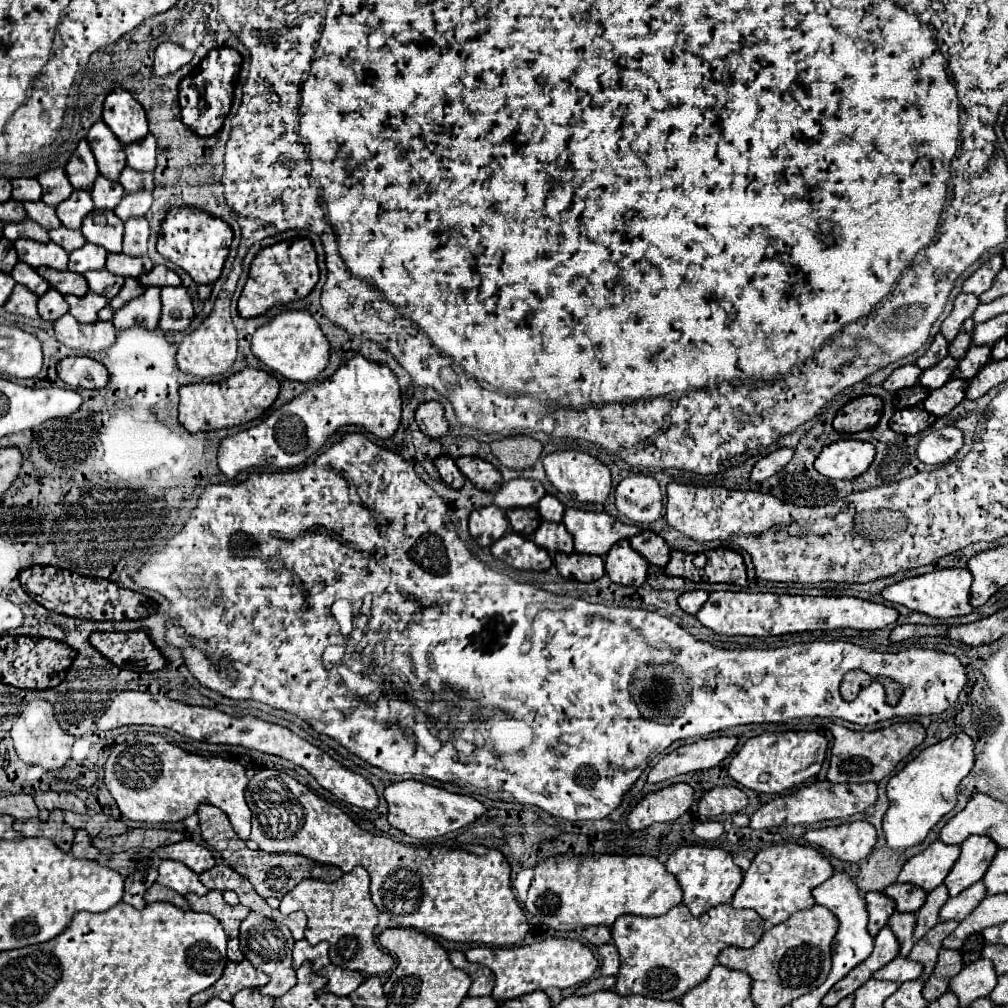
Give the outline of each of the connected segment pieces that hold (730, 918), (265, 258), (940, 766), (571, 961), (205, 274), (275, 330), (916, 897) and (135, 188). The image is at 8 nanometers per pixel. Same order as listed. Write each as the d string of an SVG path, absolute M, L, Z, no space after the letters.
M679 903L673 909L669 909L665 915L659 917L637 917L637 915L621 915L613 927L613 943L621 955L621 967L617 973L615 989L619 995L647 995L655 999L681 999L689 989L697 987L709 971L717 965L717 955L721 949L735 945L735 947L753 947L761 935L763 935L765 921L759 917L753 909L735 909L729 903L717 905L715 909L709 909L707 913L693 917L689 909Z
M289 239L289 241L275 243L271 247L265 247L251 261L249 279L237 303L239 315L243 319L253 319L253 317L265 315L275 305L285 305L285 303L305 299L315 287L317 279L319 279L317 255L309 239Z
M955 733L947 739L923 749L887 783L889 809L883 817L883 833L887 847L909 849L919 845L931 827L949 813L957 803L957 785L973 769L973 739L967 733Z
M547 937L539 943L523 947L473 947L465 955L471 963L485 965L493 971L495 975L493 999L497 1001L515 999L525 993L533 993L537 989L541 991L545 991L547 987L565 989L577 983L585 983L593 977L597 969L597 959L591 953L591 949L577 939Z
M183 207L169 211L169 215L165 217L161 225L161 235L157 239L157 251L177 267L187 271L197 285L213 285L221 275L231 241L233 231L225 221L211 217L205 211Z
M285 311L273 321L261 325L251 339L253 355L271 371L281 373L285 379L311 383L325 371L329 363L329 341L319 323L307 311Z
M893 883L883 893L895 899L897 911L901 911L901 913L919 911L921 905L925 903L925 897L927 897L927 893L921 887L915 887L909 883Z
M125 167L119 183L123 185L125 193L139 193L139 191L153 191L153 175L151 173L135 173L131 167Z

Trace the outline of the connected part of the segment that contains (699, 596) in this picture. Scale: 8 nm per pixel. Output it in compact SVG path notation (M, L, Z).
M685 591L681 597L679 597L679 607L687 613L697 613L703 603L707 601L709 593L707 591Z

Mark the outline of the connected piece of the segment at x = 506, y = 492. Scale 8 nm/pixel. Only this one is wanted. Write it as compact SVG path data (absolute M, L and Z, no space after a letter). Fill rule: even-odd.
M513 479L513 481L499 487L499 491L495 493L493 505L497 505L503 511L507 511L507 509L527 509L527 507L537 505L543 495L545 495L545 489L539 481Z

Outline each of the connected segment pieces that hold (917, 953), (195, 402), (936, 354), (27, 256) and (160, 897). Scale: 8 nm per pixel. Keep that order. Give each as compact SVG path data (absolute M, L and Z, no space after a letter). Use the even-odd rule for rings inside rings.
M943 921L943 923L937 923L931 931L927 931L927 935L917 941L909 953L909 959L911 961L919 961L923 965L923 975L921 975L921 981L927 981L929 975L933 973L933 967L937 963L937 953L941 949L941 943L943 939L953 933L953 929L957 927L957 921Z
M243 369L221 383L193 383L179 391L179 421L189 433L211 429L233 429L261 417L277 399L279 383L273 375L259 369Z
M937 333L931 347L929 347L929 351L923 357L917 359L917 365L921 369L929 369L929 367L937 365L939 361L943 361L945 357L947 357L947 341L945 341L945 337L941 333Z
M19 239L19 241L15 241L15 249L19 255L19 261L27 263L33 269L37 269L37 267L51 267L57 271L67 269L67 259L69 259L67 253L63 247L55 245L53 241L49 241L47 245L39 245L35 241Z
M153 883L153 885L147 889L147 893L145 893L145 901L147 901L147 903L167 901L167 903L171 903L171 905L179 907L179 909L189 909L189 903L185 901L185 897L183 897L183 895L175 893L173 889L167 889L167 887L159 885L159 883Z

